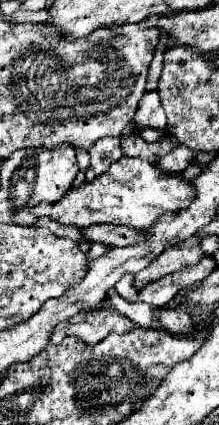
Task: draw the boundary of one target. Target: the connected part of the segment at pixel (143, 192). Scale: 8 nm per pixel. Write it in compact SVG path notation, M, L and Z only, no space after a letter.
M122 157L112 167L98 175L92 183L84 183L78 189L70 189L60 203L42 203L36 207L38 217L50 217L64 225L88 227L94 223L126 225L136 229L152 227L162 215L178 213L190 207L196 199L194 181L184 181L180 173L162 173L160 167L140 157Z

